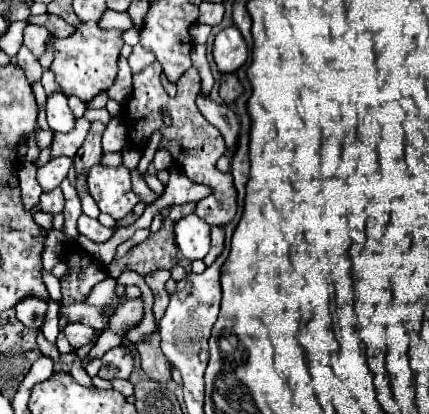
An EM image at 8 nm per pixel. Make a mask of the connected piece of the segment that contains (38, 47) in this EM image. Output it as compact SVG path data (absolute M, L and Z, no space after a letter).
M31 24L25 28L23 35L25 45L35 45L35 57L38 59L45 52L45 44L49 38L47 28L42 25Z

